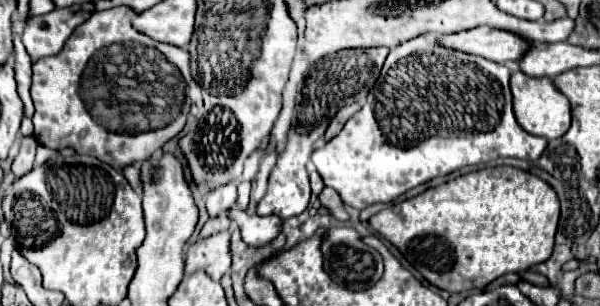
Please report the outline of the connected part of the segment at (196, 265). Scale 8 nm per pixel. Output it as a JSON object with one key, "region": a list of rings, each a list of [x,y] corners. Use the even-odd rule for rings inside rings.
{"region":[[[220,232],[216,236],[194,242],[186,250],[184,276],[204,270],[214,282],[218,282],[232,264],[228,242],[230,242],[230,234],[226,234],[226,232]]]}

